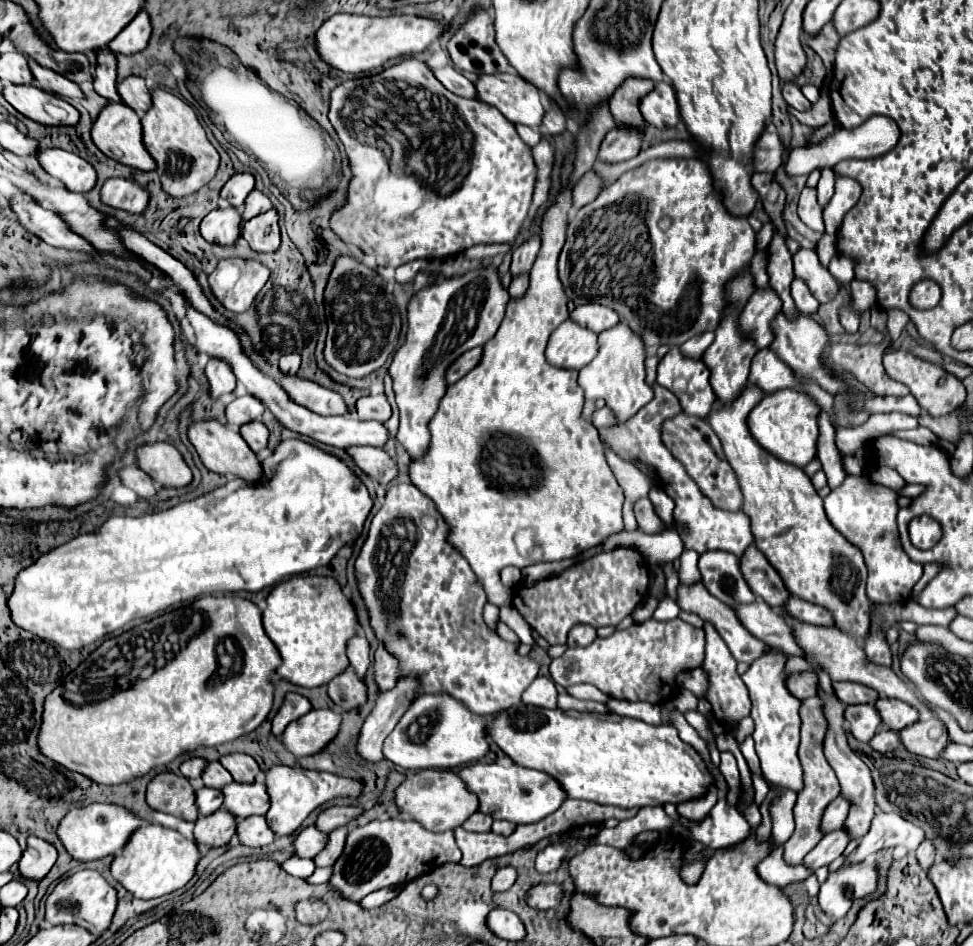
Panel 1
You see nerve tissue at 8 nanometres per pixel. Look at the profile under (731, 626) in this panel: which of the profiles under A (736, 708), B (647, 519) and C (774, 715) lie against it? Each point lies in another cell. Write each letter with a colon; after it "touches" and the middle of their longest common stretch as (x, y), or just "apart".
A: touches (722, 638)
B: apart
C: touches (760, 657)

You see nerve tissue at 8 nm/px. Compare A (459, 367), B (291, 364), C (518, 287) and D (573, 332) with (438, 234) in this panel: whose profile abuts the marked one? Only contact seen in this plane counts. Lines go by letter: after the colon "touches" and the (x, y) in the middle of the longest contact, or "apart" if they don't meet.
A: apart
B: apart
C: apart
D: apart

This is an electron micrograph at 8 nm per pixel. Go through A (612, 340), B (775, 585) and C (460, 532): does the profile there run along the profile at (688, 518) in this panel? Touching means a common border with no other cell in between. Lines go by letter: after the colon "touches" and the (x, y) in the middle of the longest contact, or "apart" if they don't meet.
A: touches (640, 407)
B: touches (745, 550)
C: touches (599, 436)

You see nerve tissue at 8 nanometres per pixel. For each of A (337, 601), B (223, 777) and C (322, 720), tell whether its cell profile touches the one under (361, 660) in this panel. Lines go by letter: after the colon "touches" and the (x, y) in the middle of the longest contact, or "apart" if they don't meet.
A: touches (348, 646)
B: apart
C: apart

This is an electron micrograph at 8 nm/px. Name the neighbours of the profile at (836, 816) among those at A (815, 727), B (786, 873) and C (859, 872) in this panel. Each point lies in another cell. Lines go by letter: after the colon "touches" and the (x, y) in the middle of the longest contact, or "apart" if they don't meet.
A: touches (823, 812)
B: apart
C: apart

